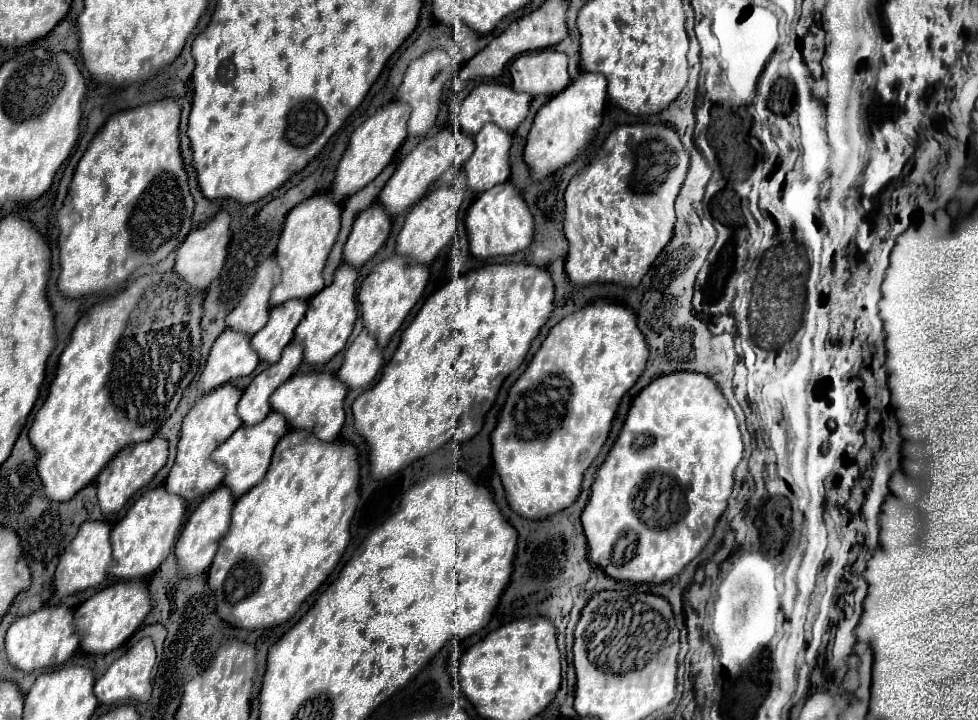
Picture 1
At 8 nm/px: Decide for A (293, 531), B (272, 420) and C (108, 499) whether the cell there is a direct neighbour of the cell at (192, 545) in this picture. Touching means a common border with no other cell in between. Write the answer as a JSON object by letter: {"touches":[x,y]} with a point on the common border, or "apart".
{"A":{"touches":[223,536]},"B":{"touches":[229,489]},"C":"apart"}

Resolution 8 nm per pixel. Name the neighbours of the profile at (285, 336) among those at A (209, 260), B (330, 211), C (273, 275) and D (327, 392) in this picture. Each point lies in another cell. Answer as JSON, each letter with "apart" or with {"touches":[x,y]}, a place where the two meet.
{"A":"apart","B":{"touches":[289,299]},"C":{"touches":[265,323]},"D":"apart"}

